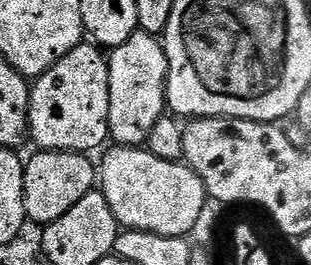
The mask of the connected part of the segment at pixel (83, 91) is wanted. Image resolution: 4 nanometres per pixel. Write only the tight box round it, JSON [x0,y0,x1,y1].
[29,43,109,154]

